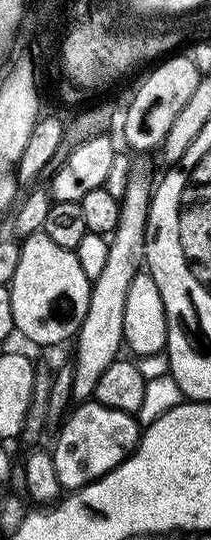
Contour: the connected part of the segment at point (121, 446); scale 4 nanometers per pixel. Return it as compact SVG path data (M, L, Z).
M92 400L76 405L70 416L64 421L58 434L59 439L56 440L55 446L53 445L57 480L61 480L64 491L78 492L89 484L100 482L106 474L116 470L124 460L134 454L135 449L139 447L141 426L136 415L110 410L101 405L100 402Z

